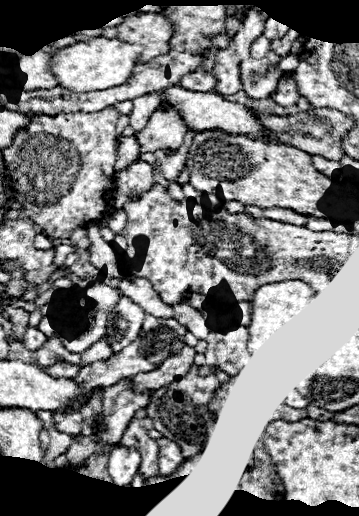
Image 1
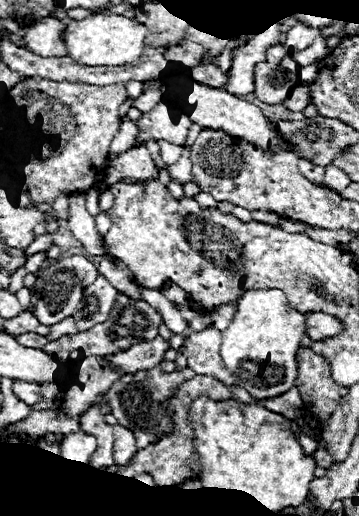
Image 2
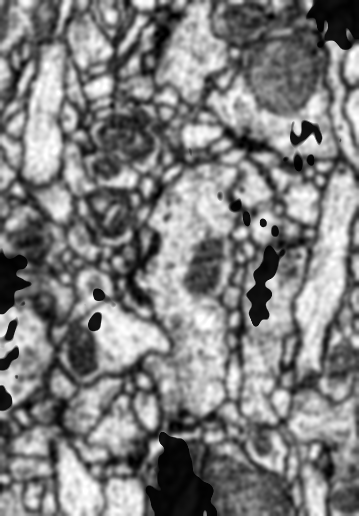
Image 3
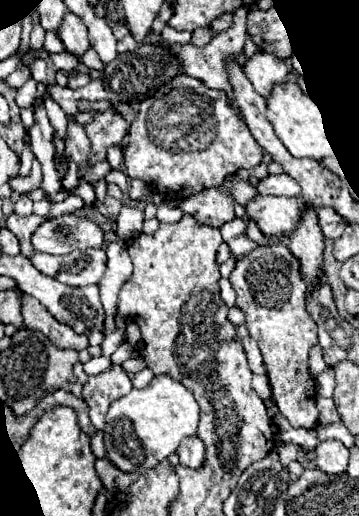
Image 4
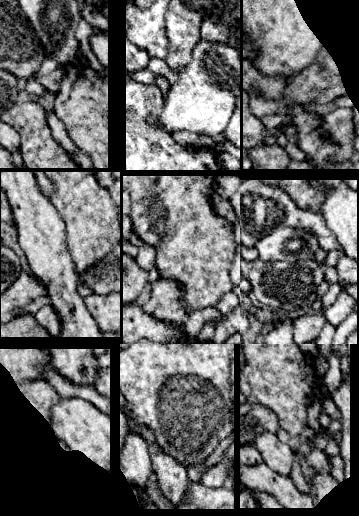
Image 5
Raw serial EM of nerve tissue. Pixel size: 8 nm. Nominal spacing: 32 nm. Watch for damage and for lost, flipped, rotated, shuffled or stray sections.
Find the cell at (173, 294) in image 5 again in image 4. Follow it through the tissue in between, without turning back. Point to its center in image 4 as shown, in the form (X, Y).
(215, 206)

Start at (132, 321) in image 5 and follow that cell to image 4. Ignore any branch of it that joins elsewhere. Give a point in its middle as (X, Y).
(275, 215)

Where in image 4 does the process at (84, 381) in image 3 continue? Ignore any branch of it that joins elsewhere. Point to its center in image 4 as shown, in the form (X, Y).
(144, 427)

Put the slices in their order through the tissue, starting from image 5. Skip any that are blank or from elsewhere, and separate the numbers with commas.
5, 3, 2, 1, 4

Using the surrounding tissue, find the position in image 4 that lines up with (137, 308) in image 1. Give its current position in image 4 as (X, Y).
(100, 272)

